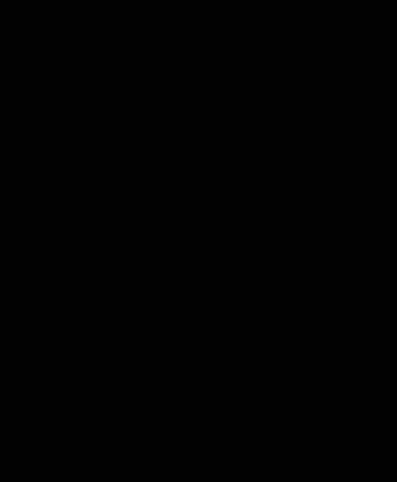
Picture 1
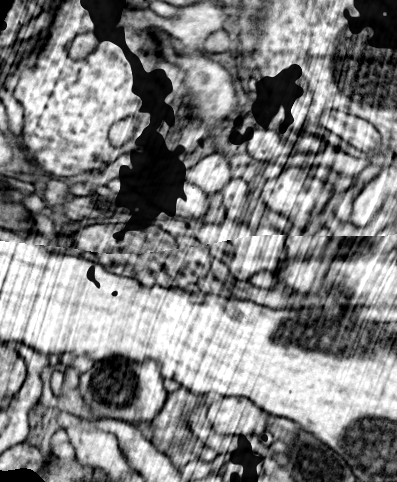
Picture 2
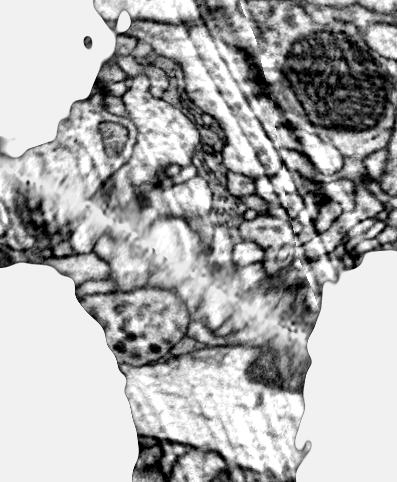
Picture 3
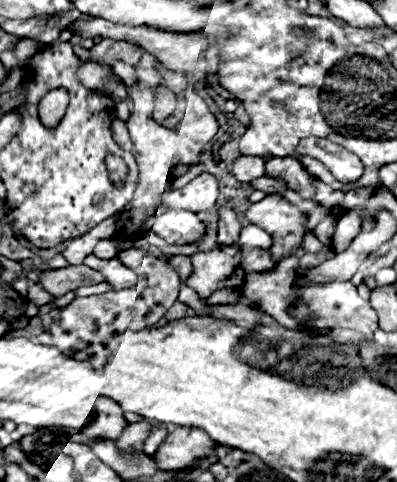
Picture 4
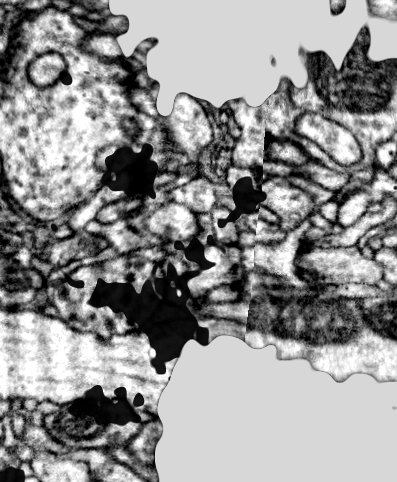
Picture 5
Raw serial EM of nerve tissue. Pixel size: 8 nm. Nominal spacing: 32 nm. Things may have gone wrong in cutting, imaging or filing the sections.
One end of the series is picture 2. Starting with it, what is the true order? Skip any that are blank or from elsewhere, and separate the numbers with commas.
2, 5, 4, 3

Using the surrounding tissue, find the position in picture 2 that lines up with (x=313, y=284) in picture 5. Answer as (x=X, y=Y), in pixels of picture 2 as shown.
(x=343, y=302)

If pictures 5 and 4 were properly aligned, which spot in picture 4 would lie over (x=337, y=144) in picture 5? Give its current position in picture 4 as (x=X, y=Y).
(x=340, y=163)

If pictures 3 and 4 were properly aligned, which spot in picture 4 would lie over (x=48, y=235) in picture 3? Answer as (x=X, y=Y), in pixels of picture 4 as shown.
(x=42, y=248)

